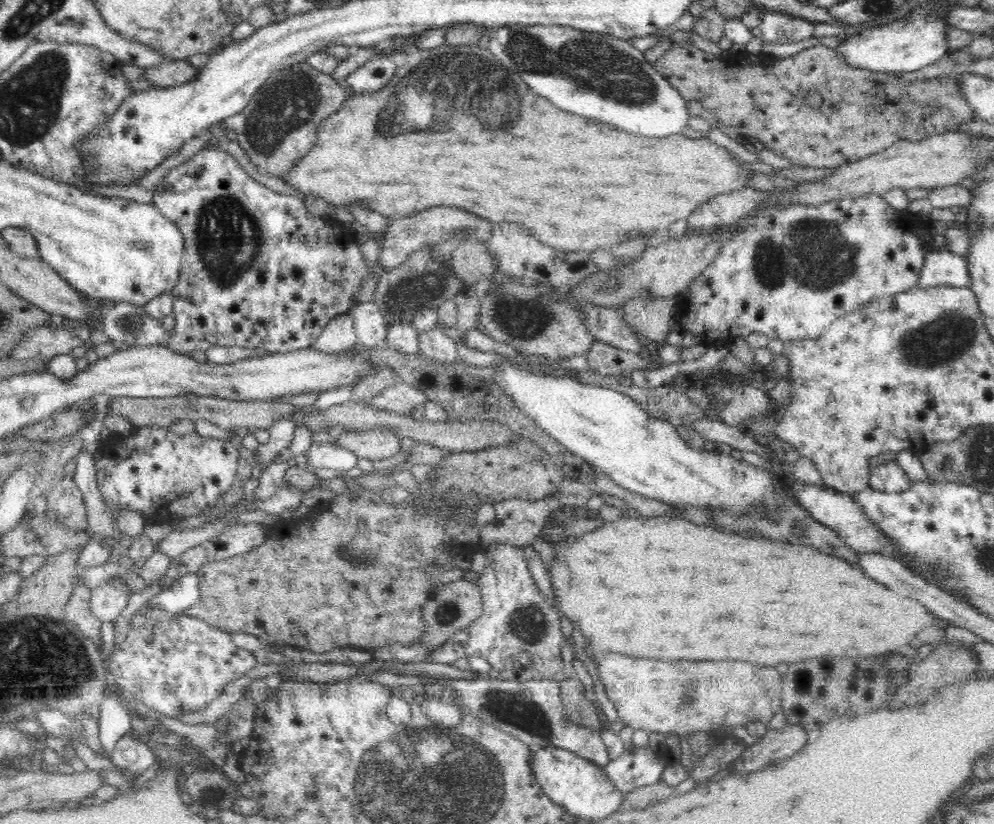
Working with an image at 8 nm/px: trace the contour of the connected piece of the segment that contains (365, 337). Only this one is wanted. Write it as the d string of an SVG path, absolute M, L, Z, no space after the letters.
M374 301L360 303L350 310L349 315L352 317L353 329L360 346L374 348L384 345L388 325Z

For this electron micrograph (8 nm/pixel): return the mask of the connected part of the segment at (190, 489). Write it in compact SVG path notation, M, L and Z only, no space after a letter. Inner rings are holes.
M144 425L136 428L122 442L116 442L108 454L102 455L101 460L95 462L97 487L113 516L120 516L120 510L130 508L140 513L145 524L171 524L186 516L198 516L204 508L217 504L222 494L226 494L236 480L238 458L240 454L235 442L208 439L208 436L200 436L196 431L182 436L171 432L168 427Z

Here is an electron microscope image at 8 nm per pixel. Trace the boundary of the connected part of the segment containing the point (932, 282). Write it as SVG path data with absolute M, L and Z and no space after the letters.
M946 250L928 252L924 257L917 287L926 290L934 286L970 287L967 257Z

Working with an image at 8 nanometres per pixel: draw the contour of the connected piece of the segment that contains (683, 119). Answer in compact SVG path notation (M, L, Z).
M494 26L488 30L489 52L508 70L522 76L522 80L538 94L548 98L556 108L608 122L630 134L664 138L680 134L688 128L691 114L686 108L687 101L681 97L658 71L645 60L642 52L636 50L629 40L620 40L599 32L584 32L569 26Z

